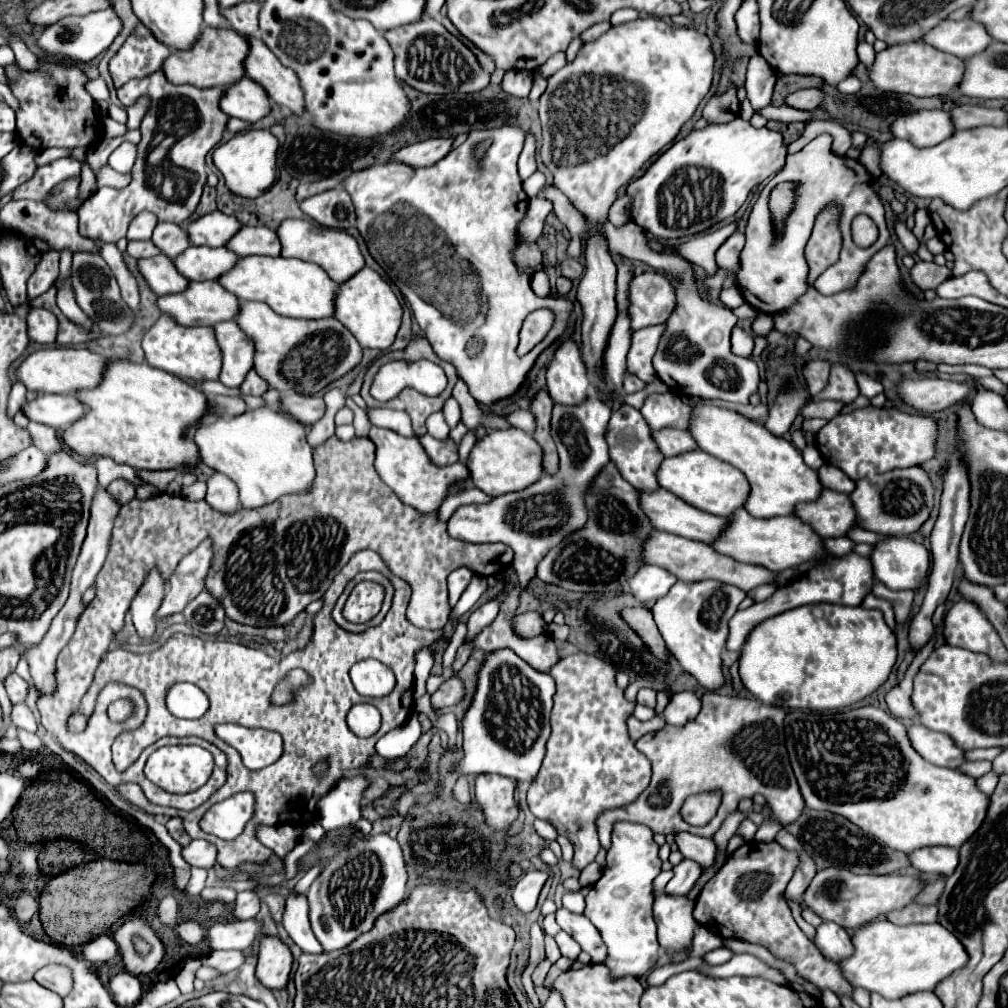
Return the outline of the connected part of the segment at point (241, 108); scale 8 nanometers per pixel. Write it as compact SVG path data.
M240 79L230 85L220 101L220 107L226 115L244 119L248 123L256 123L270 115L270 99L264 95L260 83L252 83L252 79Z

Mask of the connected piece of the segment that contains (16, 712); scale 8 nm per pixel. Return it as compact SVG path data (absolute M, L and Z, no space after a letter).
M14 705L14 709L12 709L12 721L14 721L16 727L20 727L24 731L30 731L30 733L38 731L36 717L34 717L34 713L26 705Z

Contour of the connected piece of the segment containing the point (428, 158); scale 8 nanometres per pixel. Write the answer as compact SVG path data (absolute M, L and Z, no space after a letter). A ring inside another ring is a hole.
M432 137L408 147L402 147L398 153L392 155L394 161L400 163L408 163L410 167L428 167L438 163L440 159L444 159L450 151L452 151L452 143L454 139L440 139L440 137Z

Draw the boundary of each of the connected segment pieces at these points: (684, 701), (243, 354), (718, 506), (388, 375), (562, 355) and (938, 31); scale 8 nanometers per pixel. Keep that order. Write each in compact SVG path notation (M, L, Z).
M684 691L684 693L676 693L672 695L670 703L664 709L664 721L668 725L676 725L682 727L684 723L692 721L700 711L700 697L696 697L696 693Z
M236 321L218 323L214 331L222 349L222 373L218 379L226 387L240 387L252 369L252 355L256 355L256 347L252 339L236 327Z
M702 449L664 459L658 469L658 483L660 483L660 487L664 487L670 493L674 493L676 497L684 499L692 507L698 507L698 509L718 515L718 517L734 515L736 509L744 507L744 503L750 495L750 485L748 485L744 473L740 473L740 469L708 455Z
M390 361L380 367L372 383L372 397L380 403L394 399L402 389L412 387L428 396L439 395L447 385L444 371L432 361Z
M566 341L556 351L548 371L546 371L548 395L554 403L580 405L590 391L588 369L584 365L582 353L574 341Z
M968 17L962 21L946 19L928 31L922 41L960 59L968 59L968 55L978 55L984 51L984 47L988 47L988 43L994 39L988 35L988 31L984 31L982 23L974 23L974 19Z

